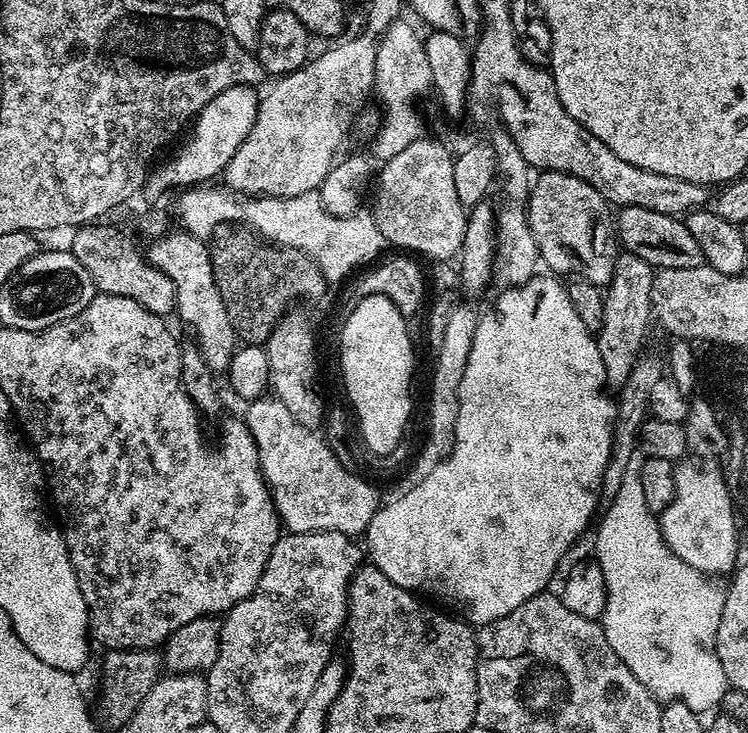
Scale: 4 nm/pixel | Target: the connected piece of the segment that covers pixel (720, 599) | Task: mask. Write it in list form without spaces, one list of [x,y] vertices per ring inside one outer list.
[[[637,454],[630,458],[630,462],[626,462],[626,474],[622,474],[622,487],[618,490],[618,494],[614,494],[614,498],[607,503],[608,510],[599,517],[596,528],[596,553],[594,559],[598,566],[602,566],[602,578],[606,578],[606,606],[602,617],[602,627],[606,634],[606,642],[610,642],[610,646],[614,646],[614,654],[618,654],[618,658],[622,658],[622,662],[626,662],[626,666],[630,666],[630,670],[634,674],[634,678],[638,678],[638,682],[642,682],[642,686],[646,686],[646,690],[650,690],[650,694],[661,702],[671,702],[680,700],[686,706],[690,706],[690,710],[694,710],[697,714],[704,714],[707,708],[712,708],[724,696],[724,691],[729,691],[730,685],[726,674],[722,670],[722,662],[718,662],[718,654],[716,653],[716,635],[718,634],[718,622],[722,618],[722,606],[724,605],[725,589],[720,588],[715,579],[704,573],[694,570],[694,566],[686,566],[686,562],[682,562],[682,558],[678,558],[666,546],[666,542],[660,533],[660,522],[657,513],[651,512],[646,506],[646,498],[642,491],[642,466],[645,457]]]

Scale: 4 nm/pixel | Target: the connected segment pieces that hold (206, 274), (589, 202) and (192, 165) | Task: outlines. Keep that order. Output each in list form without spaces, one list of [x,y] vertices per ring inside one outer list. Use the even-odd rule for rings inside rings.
[[[177,231],[151,241],[153,244],[146,248],[148,261],[158,270],[162,270],[162,274],[166,274],[170,282],[174,282],[175,315],[180,316],[182,323],[192,324],[192,332],[196,335],[194,343],[202,354],[202,362],[206,362],[206,366],[210,366],[212,372],[227,373],[232,356],[238,347],[238,337],[234,330],[234,322],[230,322],[226,302],[222,302],[218,282],[214,278],[209,245],[188,231]]]
[[[541,171],[540,176],[531,181],[528,194],[527,210],[528,225],[530,234],[534,234],[534,242],[540,251],[540,260],[549,273],[557,277],[571,278],[572,280],[585,280],[591,284],[601,286],[608,285],[612,280],[612,275],[616,269],[616,257],[618,255],[618,240],[614,235],[614,216],[610,211],[607,200],[594,190],[582,178],[574,178],[574,174],[565,172],[545,172]]]
[[[234,86],[218,98],[214,98],[200,111],[191,129],[192,137],[176,152],[176,157],[165,168],[157,167],[148,177],[147,191],[164,192],[167,188],[187,189],[189,186],[200,186],[223,173],[224,168],[234,158],[238,146],[246,142],[246,134],[254,126],[258,114],[261,93],[256,88]],[[196,128],[196,129],[195,129]],[[157,171],[157,172],[156,172]]]

